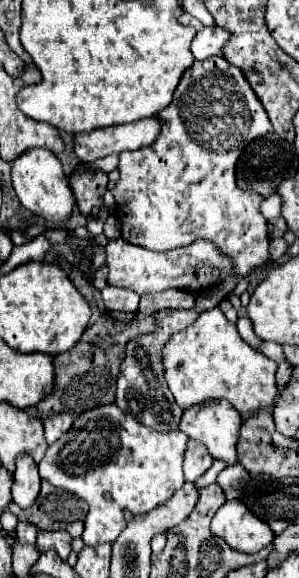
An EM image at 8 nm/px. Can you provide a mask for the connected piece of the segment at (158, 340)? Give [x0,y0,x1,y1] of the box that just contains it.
[116,277,240,431]

